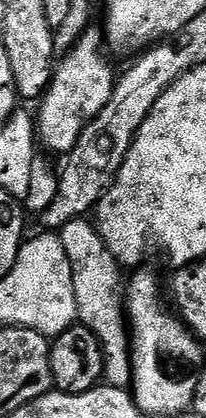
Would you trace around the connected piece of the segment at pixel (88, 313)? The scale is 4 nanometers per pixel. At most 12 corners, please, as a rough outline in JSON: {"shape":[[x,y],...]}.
{"shape":[[97,225],[60,231],[105,385],[134,380],[124,270]]}

